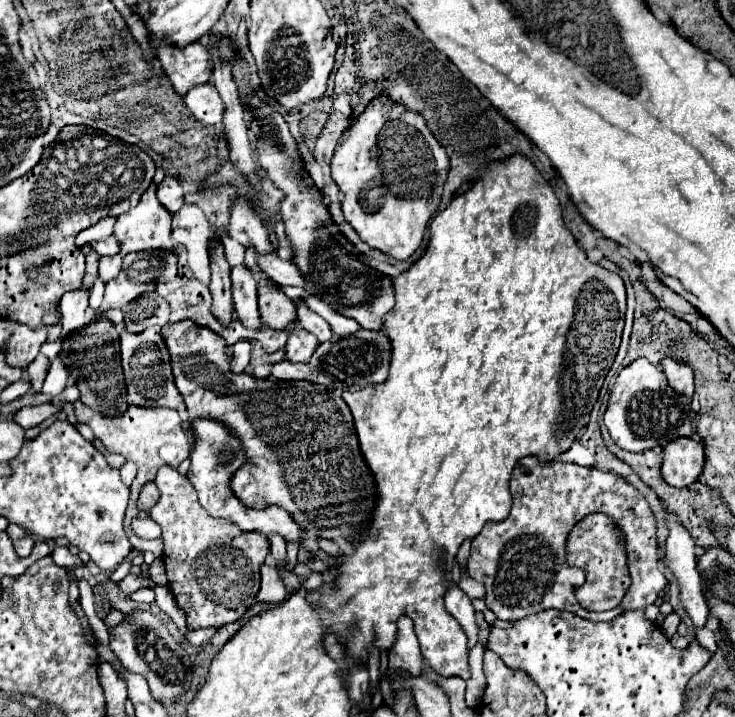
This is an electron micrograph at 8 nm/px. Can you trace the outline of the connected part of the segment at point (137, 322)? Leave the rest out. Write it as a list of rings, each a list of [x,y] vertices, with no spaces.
[[[146,293],[124,307],[124,325],[128,331],[144,331],[152,325],[164,327],[168,323],[170,311],[168,301],[158,293]]]

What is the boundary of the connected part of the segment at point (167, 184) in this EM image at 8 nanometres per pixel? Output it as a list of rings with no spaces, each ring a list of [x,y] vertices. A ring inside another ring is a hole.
[[[166,175],[164,181],[158,185],[158,201],[168,207],[168,211],[176,213],[180,209],[180,205],[184,203],[184,191],[180,181],[174,175]]]

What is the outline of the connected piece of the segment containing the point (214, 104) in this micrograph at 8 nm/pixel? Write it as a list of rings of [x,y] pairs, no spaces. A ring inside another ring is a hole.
[[[204,83],[200,87],[192,87],[192,91],[188,91],[182,99],[202,125],[218,125],[222,121],[224,105],[214,85]]]

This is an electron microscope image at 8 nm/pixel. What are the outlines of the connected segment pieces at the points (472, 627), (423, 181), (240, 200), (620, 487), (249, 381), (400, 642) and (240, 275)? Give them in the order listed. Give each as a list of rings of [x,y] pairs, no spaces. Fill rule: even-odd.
[[[454,583],[448,585],[444,597],[446,597],[444,599],[446,609],[456,617],[456,621],[462,625],[462,629],[468,635],[468,647],[474,647],[474,643],[478,641],[478,625],[474,619],[474,609],[470,603],[470,597]]]
[[[388,97],[376,99],[376,103],[372,101],[366,111],[352,121],[332,159],[332,179],[344,193],[342,213],[346,221],[366,245],[394,259],[408,259],[420,249],[428,221],[440,207],[442,185],[446,181],[448,169],[448,155],[428,131],[424,117],[390,101]]]
[[[236,195],[230,205],[228,235],[242,243],[244,247],[254,247],[256,253],[272,253],[268,229],[254,215],[252,207],[248,207],[248,201],[240,195]]]
[[[524,457],[512,471],[510,493],[510,515],[504,521],[488,521],[480,535],[474,537],[468,557],[468,575],[486,587],[486,607],[492,609],[500,621],[516,621],[550,607],[572,611],[592,621],[610,621],[622,611],[644,609],[654,603],[658,593],[666,587],[668,581],[658,569],[654,515],[642,495],[622,477],[576,463],[540,463],[538,457]],[[590,513],[612,517],[624,533],[632,579],[622,603],[604,613],[590,613],[578,605],[572,588],[583,585],[586,577],[582,569],[568,565],[565,558],[568,529]]]
[[[190,319],[168,323],[162,329],[162,337],[170,351],[176,387],[184,395],[184,403],[190,413],[190,429],[194,417],[212,419],[222,423],[242,443],[246,461],[232,475],[230,489],[244,505],[260,509],[270,505],[282,507],[304,531],[314,531],[314,537],[330,541],[354,541],[368,533],[378,501],[376,481],[360,451],[352,415],[338,391],[330,391],[324,385],[310,381],[280,381],[272,379],[272,375],[258,379],[252,373],[234,373],[230,369],[232,357],[228,355],[228,345],[224,339],[212,329],[200,327]]]
[[[400,617],[396,625],[398,625],[398,633],[390,647],[388,669],[406,669],[412,675],[420,675],[422,653],[418,647],[418,637],[414,633],[414,623],[410,617]]]
[[[236,265],[230,271],[232,279],[232,299],[238,319],[248,329],[260,329],[260,313],[258,313],[258,299],[256,299],[256,285],[258,273],[252,273],[246,265]]]

